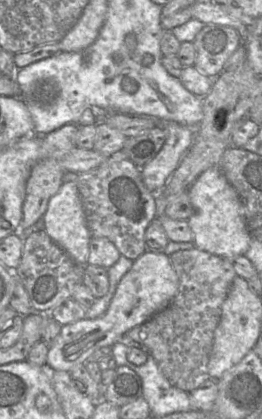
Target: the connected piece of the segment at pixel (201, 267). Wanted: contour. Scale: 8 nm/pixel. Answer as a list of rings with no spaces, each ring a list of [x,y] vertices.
[[[196,247],[174,252],[169,259],[178,278],[176,295],[165,309],[142,325],[129,330],[118,343],[129,349],[148,352],[169,383],[189,393],[211,379],[208,361],[214,331],[236,273],[227,258],[212,255]]]

